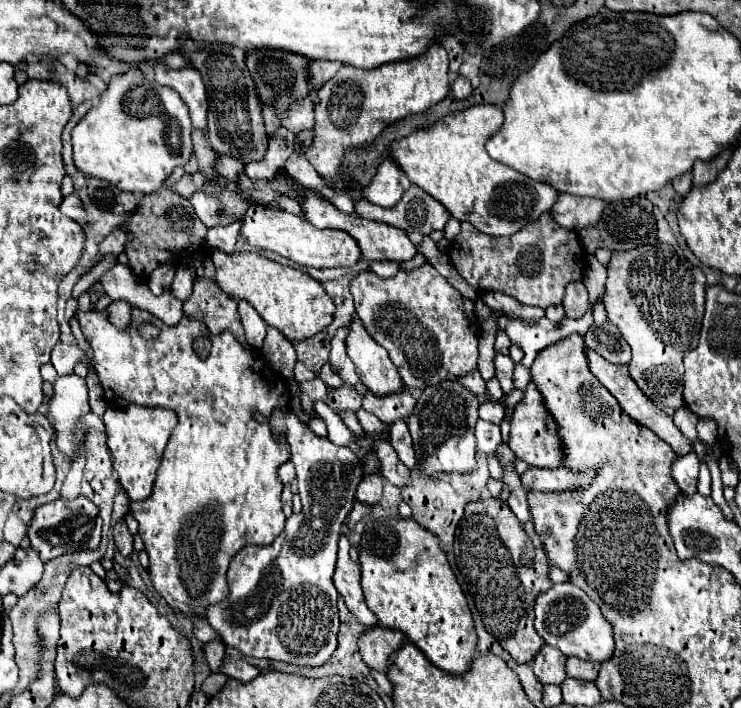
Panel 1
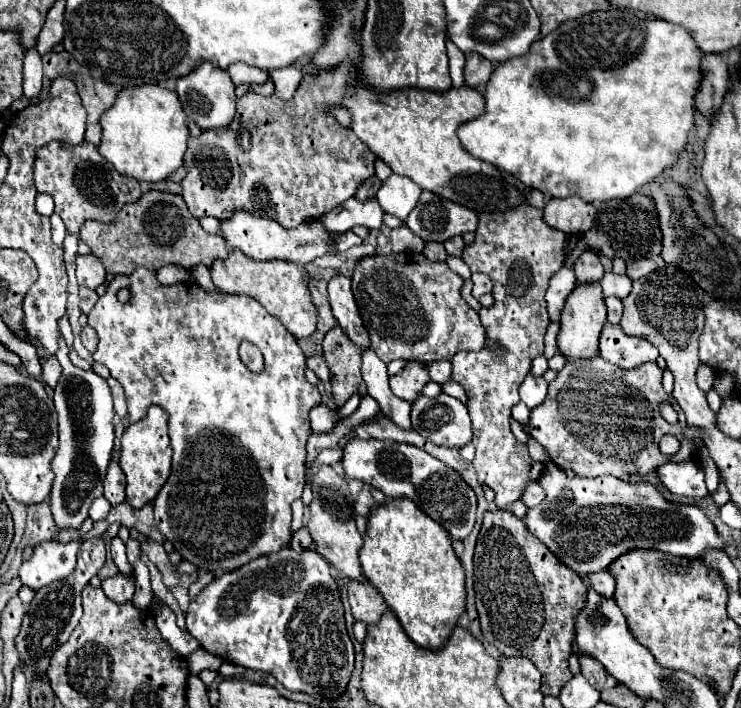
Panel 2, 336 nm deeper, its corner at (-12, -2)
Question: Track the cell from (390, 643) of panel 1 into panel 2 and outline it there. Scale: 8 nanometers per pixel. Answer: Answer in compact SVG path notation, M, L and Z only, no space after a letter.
M350 582L348 584L348 600L352 606L352 614L358 622L368 626L378 624L382 614L388 610L384 598L374 590L370 582Z

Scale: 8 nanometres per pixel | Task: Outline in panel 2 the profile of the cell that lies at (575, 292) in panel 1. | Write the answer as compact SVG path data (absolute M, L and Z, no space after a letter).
M584 252L574 264L574 274L576 274L576 280L580 284L592 284L604 276L604 268L594 254Z

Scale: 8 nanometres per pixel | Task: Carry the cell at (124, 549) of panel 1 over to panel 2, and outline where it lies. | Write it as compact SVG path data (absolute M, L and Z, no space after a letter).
M114 452L112 462L108 466L108 478L104 480L104 496L112 506L118 506L120 502L126 500L124 486L126 486L126 478L124 478L124 472L120 470L120 464L118 464L118 452Z

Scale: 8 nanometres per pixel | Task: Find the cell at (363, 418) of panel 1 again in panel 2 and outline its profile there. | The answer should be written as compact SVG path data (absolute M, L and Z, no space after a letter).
M530 482L526 492L522 494L522 502L528 506L528 508L534 508L536 504L540 504L544 500L544 490L540 490L538 482Z

